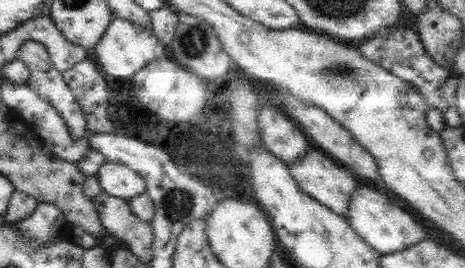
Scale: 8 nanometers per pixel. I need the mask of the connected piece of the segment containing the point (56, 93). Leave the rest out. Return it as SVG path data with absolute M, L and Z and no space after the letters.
M32 40L26 41L18 49L16 58L24 62L24 64L26 64L30 69L30 76L27 80L27 85L35 91L36 94L39 94L40 97L46 97L52 103L52 106L56 107L56 110L60 113L60 117L62 117L66 122L66 125L68 125L72 139L83 141L88 132L87 123L84 119L84 113L82 113L81 105L76 100L72 89L66 84L57 64L51 61L51 55L48 54L47 48Z

